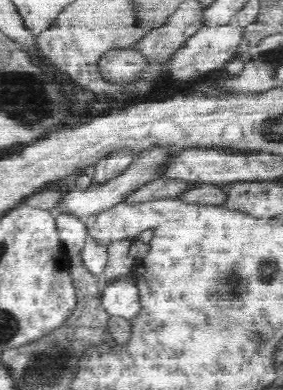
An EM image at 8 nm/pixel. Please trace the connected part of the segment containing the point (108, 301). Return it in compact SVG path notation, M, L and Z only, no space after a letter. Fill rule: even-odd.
M127 274L105 285L100 294L100 302L109 315L130 319L140 310L138 294L134 278Z

